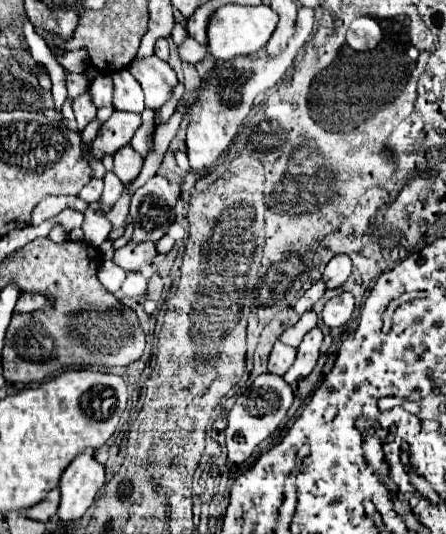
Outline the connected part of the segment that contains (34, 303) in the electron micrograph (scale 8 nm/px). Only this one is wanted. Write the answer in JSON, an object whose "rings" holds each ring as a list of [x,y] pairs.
{"rings":[[[20,294],[18,304],[16,304],[16,312],[34,312],[40,310],[44,306],[50,306],[52,300],[46,296],[38,296],[38,294]]]}

